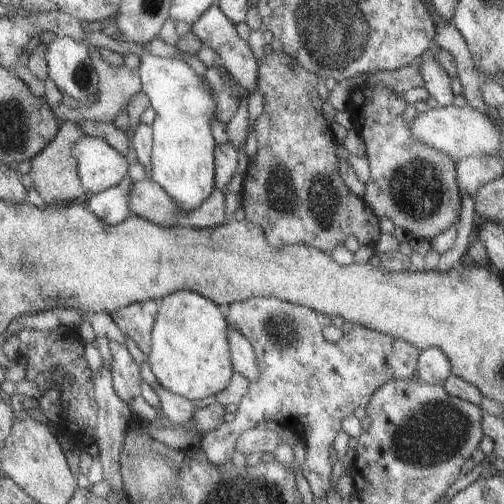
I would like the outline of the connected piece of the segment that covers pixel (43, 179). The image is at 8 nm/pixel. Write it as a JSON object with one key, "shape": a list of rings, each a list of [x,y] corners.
{"shape":[[[65,121],[58,125],[55,136],[45,145],[45,148],[30,160],[27,173],[31,187],[35,189],[45,205],[64,204],[72,202],[84,195],[79,177],[77,176],[77,160],[71,156],[71,148],[84,134],[79,128],[79,121]]]}

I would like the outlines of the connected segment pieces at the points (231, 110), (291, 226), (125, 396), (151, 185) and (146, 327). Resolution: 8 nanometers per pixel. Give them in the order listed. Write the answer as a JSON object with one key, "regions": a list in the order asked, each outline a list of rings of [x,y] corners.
{"regions":[[[[215,65],[207,67],[201,78],[209,84],[209,90],[213,92],[215,100],[215,120],[217,122],[227,122],[238,109],[241,98],[244,97],[245,91],[237,84],[229,84],[221,69]]],[[[282,50],[273,51],[258,60],[257,92],[263,96],[263,110],[252,125],[256,150],[241,174],[240,208],[247,222],[261,227],[269,245],[297,243],[327,253],[349,236],[354,236],[361,246],[373,246],[380,235],[379,219],[362,198],[353,196],[353,193],[345,188],[337,172],[337,140],[321,115],[322,100],[315,89],[317,79],[316,75],[301,68]]],[[[108,340],[107,348],[111,354],[110,377],[113,392],[115,392],[115,396],[119,397],[119,400],[128,403],[131,398],[139,397],[141,381],[139,365],[131,359],[124,344]]],[[[150,178],[131,184],[129,210],[131,215],[143,217],[163,228],[177,225],[177,214],[181,212],[180,208],[175,206],[175,200],[171,200],[169,194],[165,194],[165,190]]],[[[160,299],[134,302],[110,313],[115,326],[125,337],[131,338],[145,355],[150,349],[150,332],[159,303]]]]}

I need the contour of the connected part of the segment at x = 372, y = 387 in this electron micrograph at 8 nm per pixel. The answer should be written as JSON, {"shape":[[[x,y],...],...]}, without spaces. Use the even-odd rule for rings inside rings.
{"shape":[[[248,298],[232,302],[225,308],[228,328],[235,328],[249,342],[255,354],[255,366],[259,368],[259,376],[253,382],[248,382],[248,389],[236,404],[237,409],[233,420],[222,421],[217,428],[207,431],[200,438],[200,447],[205,453],[205,458],[213,466],[229,462],[234,452],[235,442],[242,432],[253,427],[260,420],[273,420],[281,429],[287,428],[296,434],[305,445],[303,462],[297,468],[301,470],[303,478],[307,481],[312,496],[317,500],[323,500],[327,496],[329,478],[331,478],[329,447],[341,428],[341,420],[351,415],[354,408],[365,407],[371,394],[383,383],[412,377],[420,350],[413,348],[404,340],[353,323],[346,326],[337,342],[329,343],[321,336],[322,327],[317,323],[317,312],[304,306],[289,304],[278,298]]]}

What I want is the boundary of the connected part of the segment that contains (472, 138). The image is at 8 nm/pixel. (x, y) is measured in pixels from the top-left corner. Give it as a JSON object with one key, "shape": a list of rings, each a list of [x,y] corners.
{"shape":[[[430,103],[429,110],[415,114],[415,118],[408,122],[407,128],[413,140],[433,148],[435,152],[449,156],[455,163],[468,156],[487,156],[501,150],[501,138],[497,134],[495,123],[486,115],[473,110],[469,105],[442,107]]]}

